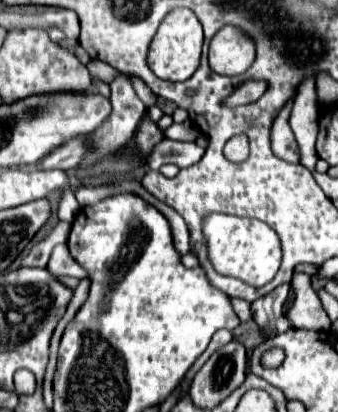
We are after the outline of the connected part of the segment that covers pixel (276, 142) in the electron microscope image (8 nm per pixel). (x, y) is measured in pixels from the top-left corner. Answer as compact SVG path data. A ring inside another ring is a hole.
M287 102L287 108L283 108L273 124L273 130L271 130L271 148L273 152L283 158L285 162L299 162L299 148L297 148L297 142L293 138L293 132L289 130L287 126L287 118L289 118L289 112L291 112L291 102Z

